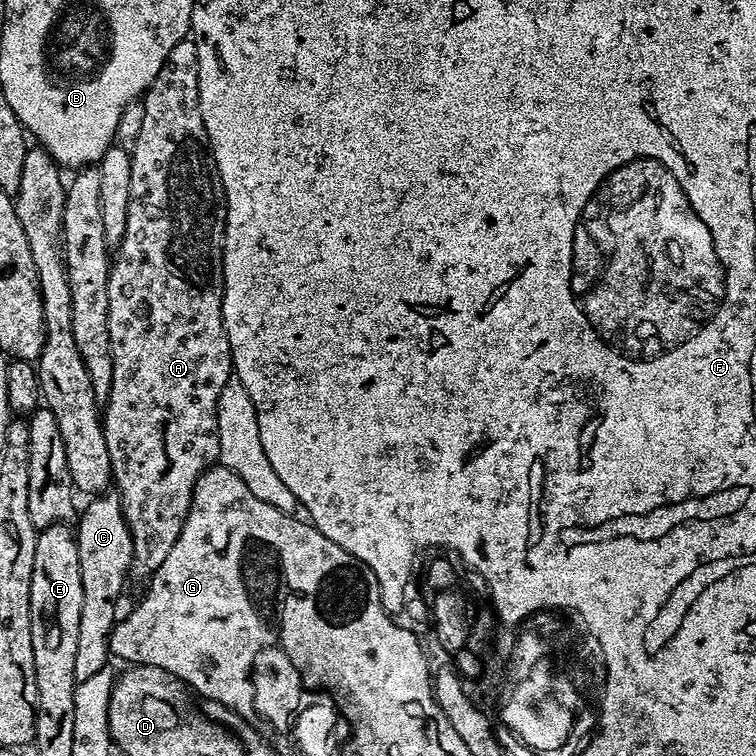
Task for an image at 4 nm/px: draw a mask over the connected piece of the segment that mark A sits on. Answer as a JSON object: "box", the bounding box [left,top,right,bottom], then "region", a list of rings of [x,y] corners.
{"box":[102,38,234,574],"region":[[[185,38],[182,42],[178,42],[178,46],[174,46],[174,50],[170,50],[170,54],[166,54],[166,62],[162,62],[162,70],[158,70],[158,78],[154,78],[154,82],[150,82],[148,91],[145,92],[142,97],[142,103],[146,110],[146,115],[142,117],[142,130],[138,134],[138,138],[134,142],[134,150],[131,152],[130,214],[126,214],[126,234],[122,238],[119,248],[115,249],[112,269],[110,270],[110,282],[108,283],[108,293],[110,294],[110,314],[108,315],[108,321],[110,322],[110,354],[114,358],[114,378],[110,382],[110,398],[108,399],[107,404],[103,405],[102,408],[102,423],[104,425],[104,437],[106,438],[106,450],[110,450],[110,466],[112,467],[114,492],[115,495],[119,497],[122,514],[124,515],[125,522],[127,522],[129,532],[133,538],[132,558],[137,565],[140,563],[141,566],[145,568],[145,573],[151,574],[155,572],[158,566],[162,566],[162,562],[166,562],[166,558],[170,554],[171,548],[174,547],[174,542],[178,540],[178,534],[182,532],[182,526],[186,522],[186,514],[190,510],[190,502],[192,501],[194,486],[198,482],[198,478],[206,469],[213,467],[220,459],[220,451],[218,450],[218,394],[222,394],[226,382],[233,379],[234,369],[232,366],[230,342],[228,341],[228,335],[224,329],[224,319],[222,318],[222,298],[224,297],[224,219],[226,218],[226,210],[224,209],[224,187],[222,186],[220,175],[216,169],[216,163],[212,157],[212,149],[208,146],[206,126],[202,122],[200,87],[198,86],[198,46],[196,45],[195,40]]]}

